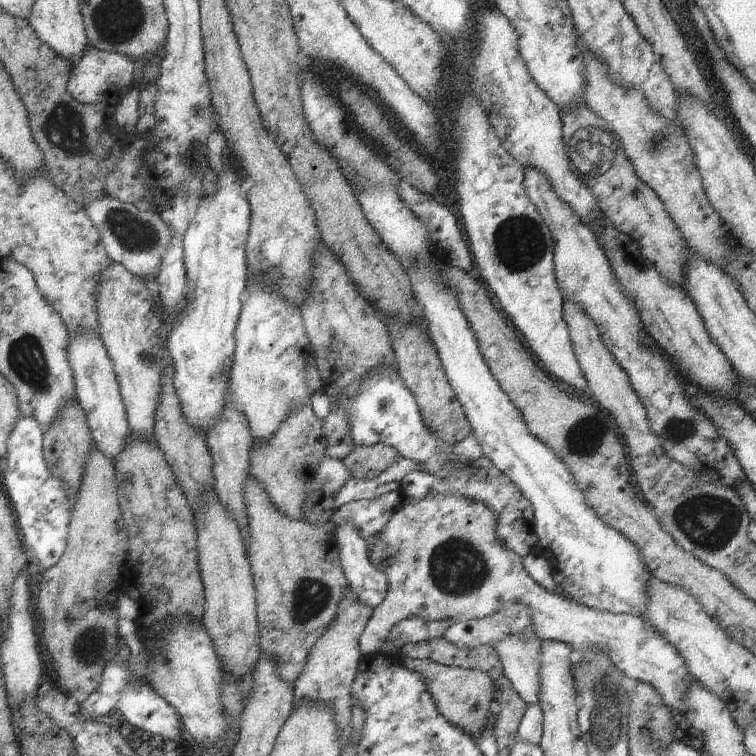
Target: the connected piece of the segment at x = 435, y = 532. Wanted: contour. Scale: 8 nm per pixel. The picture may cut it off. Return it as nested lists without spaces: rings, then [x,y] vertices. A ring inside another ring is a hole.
[[[437,495],[419,501],[412,500],[396,511],[386,526],[365,542],[370,562],[387,578],[388,590],[385,599],[377,606],[359,636],[362,656],[378,653],[387,640],[387,634],[401,620],[421,618],[425,621],[447,621],[450,625],[462,621],[479,619],[494,614],[503,604],[523,603],[530,608],[531,624],[541,641],[551,639],[570,646],[572,650],[586,651],[597,647],[606,654],[612,665],[627,681],[644,682],[658,690],[664,705],[674,715],[686,712],[686,686],[692,678],[681,655],[653,627],[640,616],[622,615],[593,610],[566,599],[562,594],[547,592],[525,572],[523,558],[509,550],[496,534],[495,514],[485,504],[467,497]]]

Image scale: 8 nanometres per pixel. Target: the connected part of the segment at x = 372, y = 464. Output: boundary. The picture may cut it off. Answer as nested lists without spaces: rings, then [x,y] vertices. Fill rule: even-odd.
[[[377,443],[374,445],[356,445],[352,453],[343,461],[348,470],[355,471],[355,468],[366,468],[366,479],[373,479],[382,474],[393,462],[399,459],[398,452],[390,446]]]

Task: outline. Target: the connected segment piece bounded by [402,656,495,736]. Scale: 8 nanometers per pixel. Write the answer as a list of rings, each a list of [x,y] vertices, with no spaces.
[[[406,656],[402,658],[402,664],[422,675],[437,710],[450,723],[460,726],[470,736],[471,733],[481,733],[486,725],[490,725],[487,718],[492,713],[490,710],[495,709],[495,689],[492,679],[485,672],[478,669],[449,667],[430,659],[411,659]]]

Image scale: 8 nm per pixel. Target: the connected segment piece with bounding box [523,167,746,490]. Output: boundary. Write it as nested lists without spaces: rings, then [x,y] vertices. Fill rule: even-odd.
[[[526,167],[523,185],[553,238],[553,261],[562,300],[577,302],[595,322],[602,342],[628,374],[632,388],[646,409],[650,426],[659,438],[666,454],[698,473],[702,479],[732,487],[746,481],[734,451],[725,438],[689,401],[678,370],[666,356],[660,355],[643,328],[638,309],[619,284],[602,244],[591,228],[554,192],[549,178],[537,168]]]

